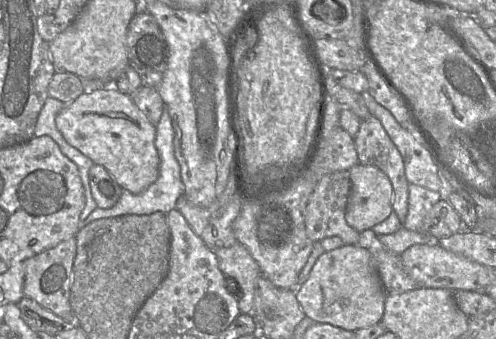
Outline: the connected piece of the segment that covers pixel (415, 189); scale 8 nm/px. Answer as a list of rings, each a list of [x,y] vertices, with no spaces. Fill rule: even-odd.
[[[438,170],[438,177],[441,181],[439,192],[431,191],[421,186],[409,185],[408,213],[402,226],[409,231],[421,232],[424,219],[440,200],[447,201],[449,195],[453,193],[453,187],[441,175]]]

